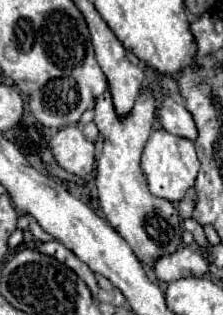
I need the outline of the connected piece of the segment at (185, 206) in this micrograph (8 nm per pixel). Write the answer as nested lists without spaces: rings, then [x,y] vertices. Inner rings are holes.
[[[189,189],[187,195],[185,195],[185,199],[177,203],[177,211],[179,211],[181,219],[189,219],[189,217],[191,217],[191,213],[193,213],[193,209],[195,209],[195,199],[197,199],[195,189]]]

